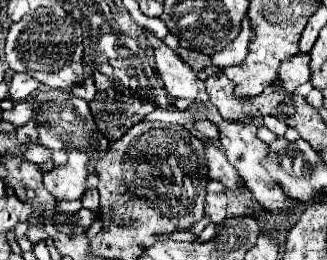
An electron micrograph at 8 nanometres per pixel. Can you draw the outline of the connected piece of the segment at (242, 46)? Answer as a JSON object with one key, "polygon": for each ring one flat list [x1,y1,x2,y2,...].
{"polygon":[[246,17,244,25,242,25,242,31,236,37,236,41,232,41,220,53,210,57,212,65,216,65,220,69,226,69,230,65,240,65,244,61,244,57,248,55,248,43,250,43,250,23,248,23,248,17]]}

